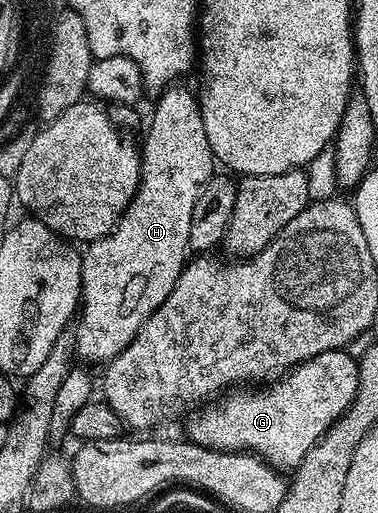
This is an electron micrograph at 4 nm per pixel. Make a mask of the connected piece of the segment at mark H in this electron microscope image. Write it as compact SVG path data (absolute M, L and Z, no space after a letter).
M173 83L159 94L160 102L152 113L152 122L140 149L140 186L127 211L111 233L91 242L85 248L88 250L83 250L80 259L80 304L78 320L74 325L74 353L79 360L81 357L84 361L107 363L126 351L134 335L138 335L142 323L146 323L152 312L166 303L166 295L174 291L174 283L178 283L184 266L190 260L188 240L194 203L198 203L202 187L206 187L217 172L218 162L212 155L210 139L206 139L206 123L202 123L197 94L180 84L184 83Z

